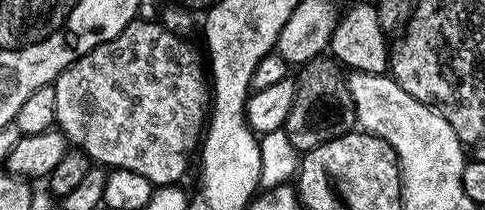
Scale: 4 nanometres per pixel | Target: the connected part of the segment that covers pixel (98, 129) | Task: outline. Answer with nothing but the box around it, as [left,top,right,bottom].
[54,20,208,188]

